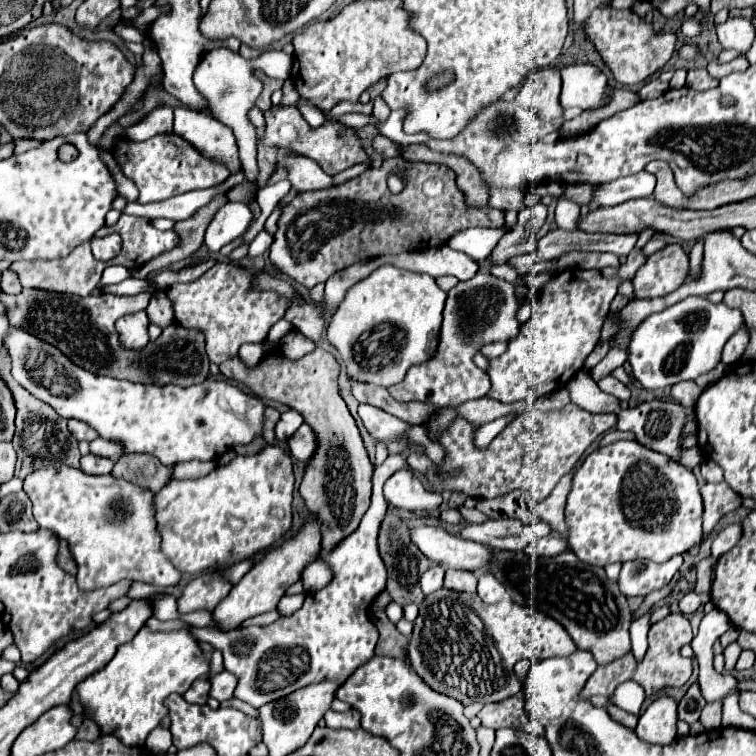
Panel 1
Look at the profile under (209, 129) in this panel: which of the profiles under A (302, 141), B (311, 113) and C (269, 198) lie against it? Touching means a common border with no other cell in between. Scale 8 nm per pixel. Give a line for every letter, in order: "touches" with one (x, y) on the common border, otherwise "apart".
A: apart
B: apart
C: apart

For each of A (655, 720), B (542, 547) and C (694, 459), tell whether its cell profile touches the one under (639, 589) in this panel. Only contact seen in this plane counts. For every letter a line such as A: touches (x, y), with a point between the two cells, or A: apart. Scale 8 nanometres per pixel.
A: apart
B: apart
C: apart

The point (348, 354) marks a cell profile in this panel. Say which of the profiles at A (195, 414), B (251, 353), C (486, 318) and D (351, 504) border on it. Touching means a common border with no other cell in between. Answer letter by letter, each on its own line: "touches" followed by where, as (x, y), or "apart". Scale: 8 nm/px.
A: apart
B: apart
C: touches (424, 361)
D: touches (337, 357)

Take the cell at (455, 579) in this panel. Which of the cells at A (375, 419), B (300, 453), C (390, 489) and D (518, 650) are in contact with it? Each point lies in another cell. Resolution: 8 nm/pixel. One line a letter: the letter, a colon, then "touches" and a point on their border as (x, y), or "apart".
A: apart
B: apart
C: apart
D: touches (458, 591)

